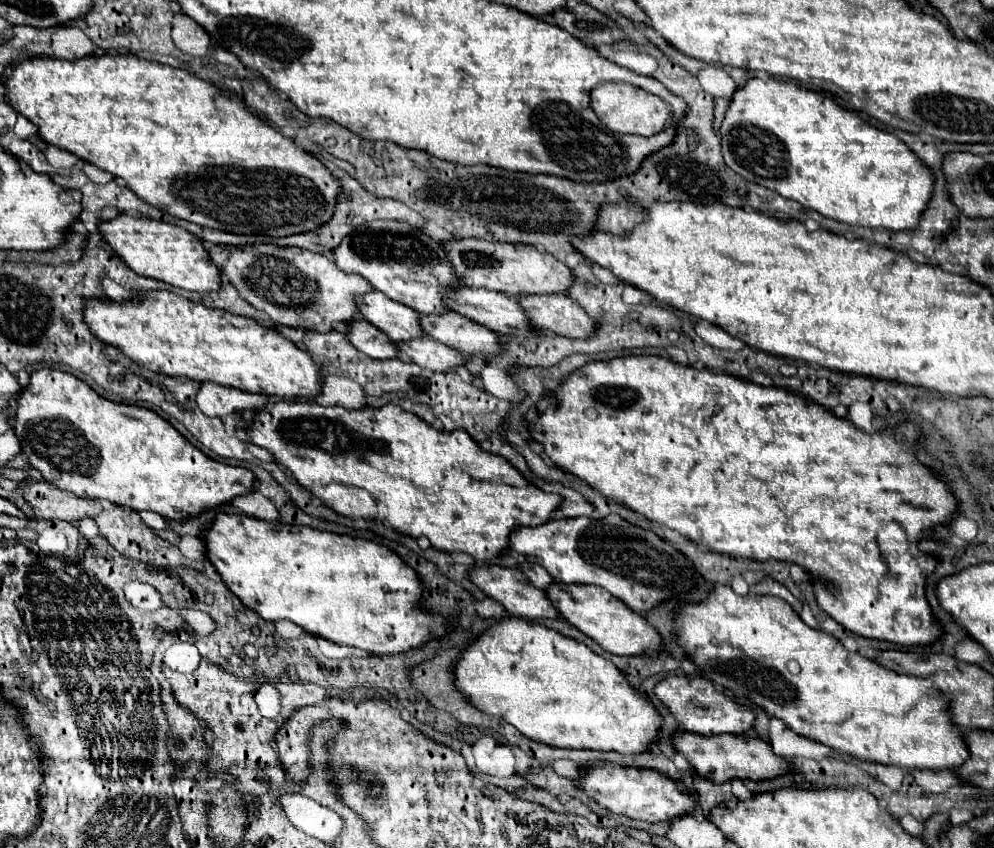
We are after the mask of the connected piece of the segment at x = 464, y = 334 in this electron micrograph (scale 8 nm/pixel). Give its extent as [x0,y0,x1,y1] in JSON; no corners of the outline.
[421,312,503,356]

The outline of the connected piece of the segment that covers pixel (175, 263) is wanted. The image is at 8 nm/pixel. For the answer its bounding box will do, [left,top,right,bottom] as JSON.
[99,214,221,292]

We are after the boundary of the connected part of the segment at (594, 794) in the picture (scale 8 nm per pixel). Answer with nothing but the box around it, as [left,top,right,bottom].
[577,762,695,822]

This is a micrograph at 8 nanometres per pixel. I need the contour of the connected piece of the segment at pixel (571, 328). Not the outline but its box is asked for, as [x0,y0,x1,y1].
[521,296,597,338]

